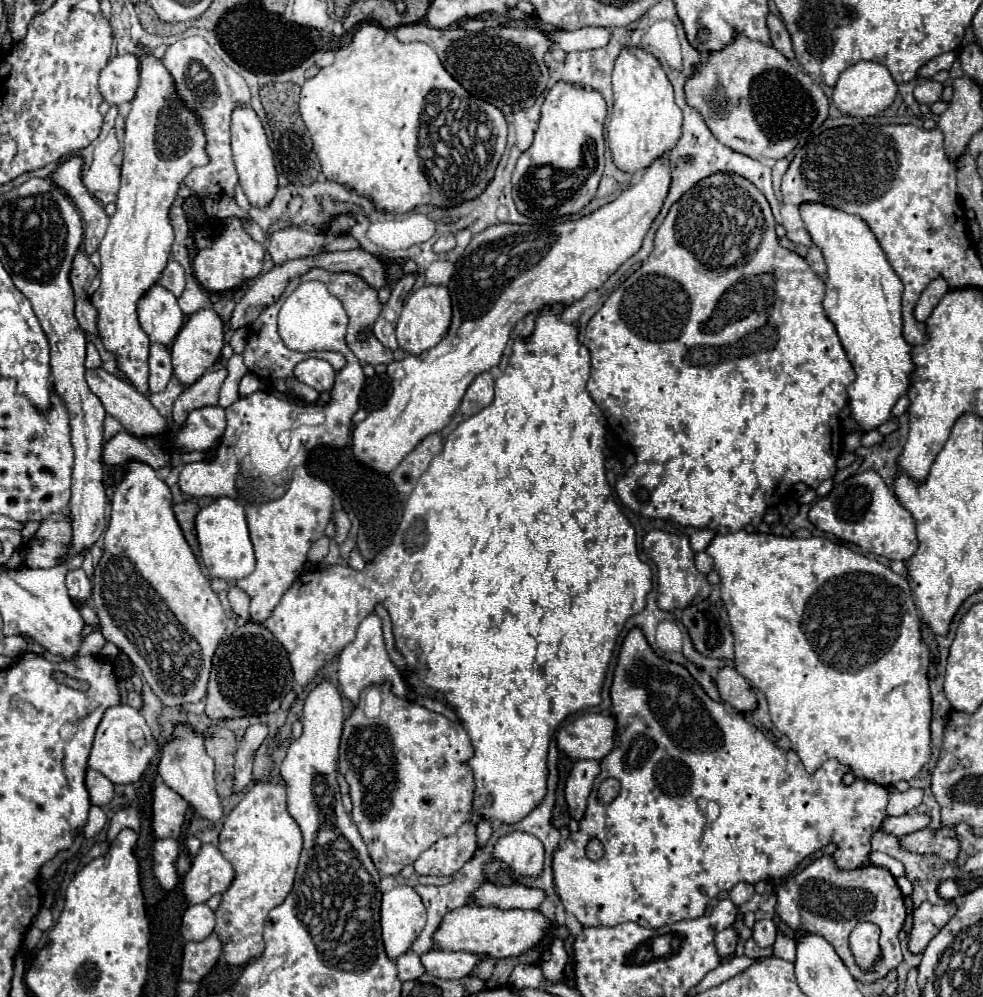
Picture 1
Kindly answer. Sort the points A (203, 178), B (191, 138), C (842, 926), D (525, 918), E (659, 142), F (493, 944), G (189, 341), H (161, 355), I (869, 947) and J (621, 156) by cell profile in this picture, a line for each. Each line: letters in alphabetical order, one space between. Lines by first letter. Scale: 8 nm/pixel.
A
B
C
D F
E J
G
H
I

